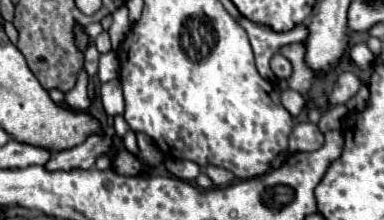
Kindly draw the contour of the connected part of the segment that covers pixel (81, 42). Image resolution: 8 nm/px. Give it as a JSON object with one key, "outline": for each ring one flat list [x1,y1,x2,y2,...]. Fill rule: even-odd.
{"outline":[[75,24,73,34,75,34,75,46,77,46,77,50,79,50,79,52,85,52,87,46,89,46,89,36,87,36,85,28,79,26,79,24]]}

